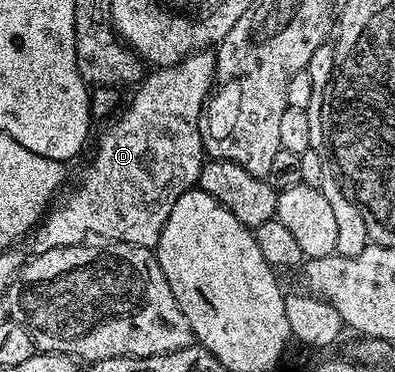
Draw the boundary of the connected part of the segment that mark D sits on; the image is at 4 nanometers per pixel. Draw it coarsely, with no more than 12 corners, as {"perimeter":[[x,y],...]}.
{"perimeter":[[214,52],[151,71],[30,234],[158,245],[196,188]]}

